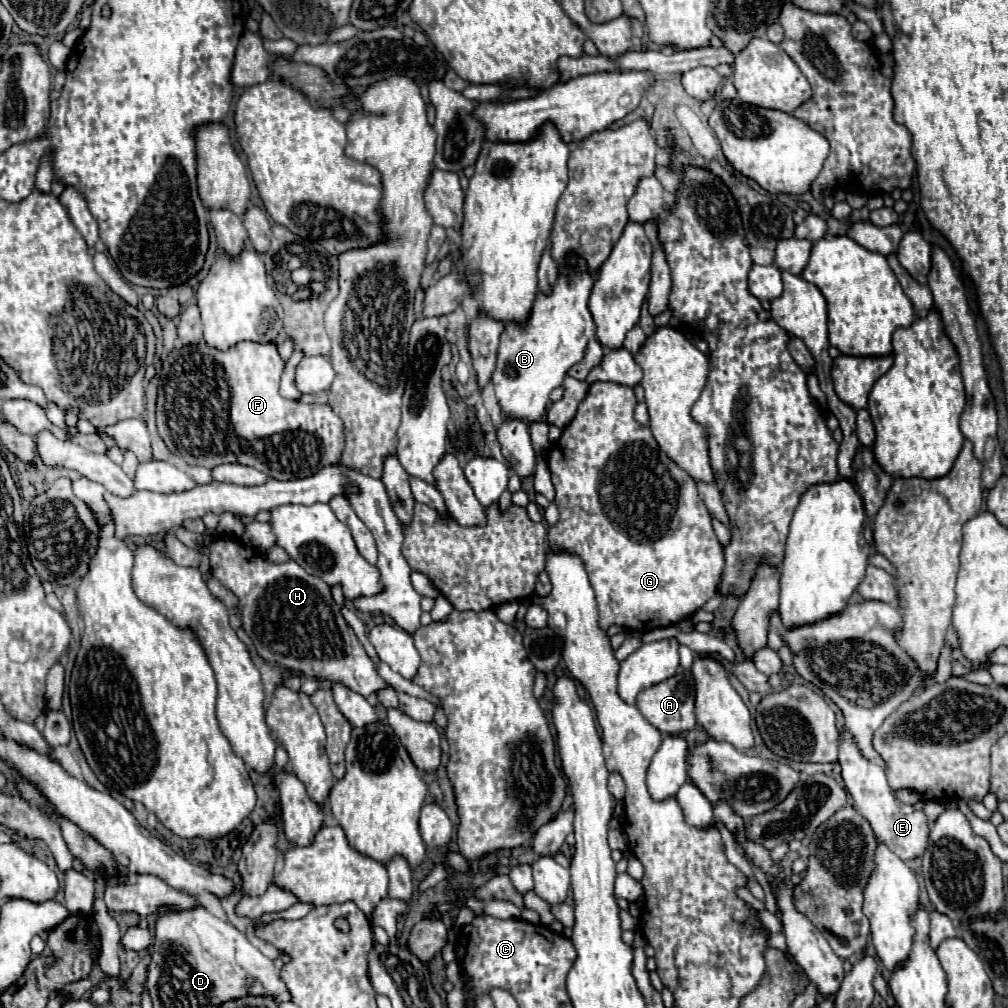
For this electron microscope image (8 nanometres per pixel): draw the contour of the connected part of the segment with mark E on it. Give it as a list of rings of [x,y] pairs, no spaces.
[[[844,732],[840,736],[840,758],[838,758],[838,762],[842,766],[842,778],[844,778],[848,792],[852,794],[854,806],[862,812],[862,816],[866,820],[870,820],[878,840],[882,844],[886,844],[902,860],[912,860],[912,858],[922,856],[926,846],[928,846],[928,832],[930,832],[930,820],[924,814],[924,810],[918,810],[914,806],[906,806],[896,798],[894,790],[888,786],[884,770],[880,766],[872,764],[870,760],[866,760],[858,752],[858,748],[854,748],[854,742],[850,740],[848,732]]]

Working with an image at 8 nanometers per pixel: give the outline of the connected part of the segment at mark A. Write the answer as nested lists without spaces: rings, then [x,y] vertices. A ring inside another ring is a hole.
[[[690,670],[678,672],[672,678],[646,688],[638,694],[636,700],[638,710],[642,712],[642,716],[660,732],[666,734],[680,734],[680,732],[688,732],[696,726],[696,716],[694,716],[694,678],[690,674]]]

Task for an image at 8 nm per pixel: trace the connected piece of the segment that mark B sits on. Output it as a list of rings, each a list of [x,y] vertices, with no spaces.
[[[570,256],[568,264],[576,266],[578,272],[574,276],[560,276],[552,288],[552,294],[542,296],[538,294],[534,300],[532,314],[526,324],[506,324],[500,336],[500,350],[498,350],[498,364],[492,376],[492,384],[496,388],[498,402],[502,412],[508,418],[518,418],[524,422],[538,422],[546,414],[546,406],[550,402],[550,392],[562,384],[566,372],[584,358],[584,350],[588,342],[596,336],[596,324],[588,310],[588,296],[594,284],[594,276],[586,272],[586,264],[578,256]]]

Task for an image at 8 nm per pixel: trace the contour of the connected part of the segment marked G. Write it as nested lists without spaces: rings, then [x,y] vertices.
[[[594,382],[590,386],[586,398],[578,406],[578,412],[576,412],[574,420],[562,430],[562,436],[560,436],[558,444],[554,442],[552,448],[548,450],[546,460],[548,460],[550,474],[552,474],[552,484],[554,484],[554,490],[556,490],[554,502],[560,510],[560,520],[558,520],[556,526],[552,526],[548,530],[548,540],[550,540],[550,548],[554,552],[578,554],[582,558],[584,568],[586,568],[588,578],[590,578],[590,584],[592,584],[594,594],[596,594],[598,626],[602,630],[608,630],[612,624],[618,624],[618,626],[634,630],[634,632],[650,632],[654,628],[674,626],[682,620],[692,618],[692,614],[706,600],[710,600],[712,596],[718,594],[720,576],[722,576],[722,570],[724,570],[724,548],[714,534],[712,516],[710,516],[708,508],[702,504],[702,498],[698,496],[696,482],[658,448],[658,442],[654,440],[650,428],[646,428],[646,426],[642,426],[634,420],[634,406],[636,406],[636,396],[634,396],[634,390],[630,386],[622,386],[622,384],[614,384],[614,382]]]

